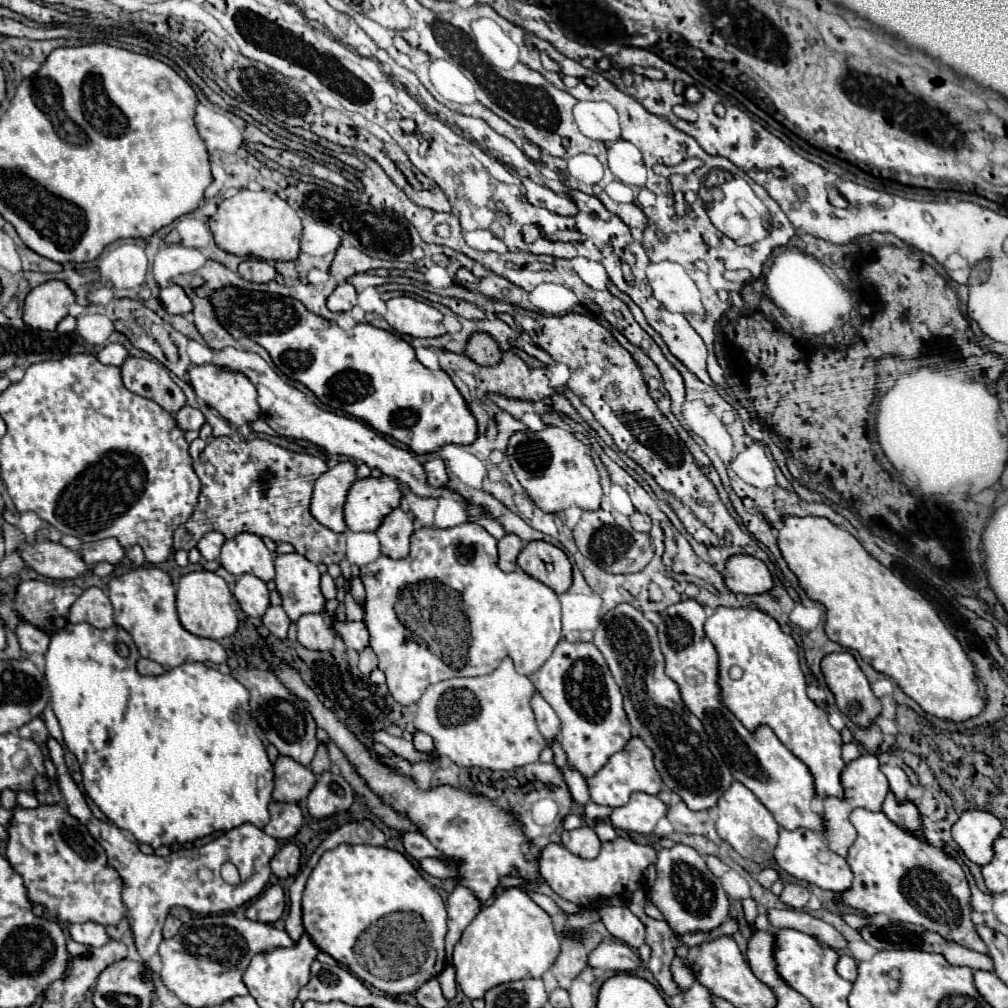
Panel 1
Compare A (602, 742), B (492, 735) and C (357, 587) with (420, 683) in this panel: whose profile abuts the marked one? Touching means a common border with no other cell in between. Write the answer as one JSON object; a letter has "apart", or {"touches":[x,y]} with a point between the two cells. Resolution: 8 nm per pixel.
{"A":{"touches":[548,658]},"B":{"touches":[475,676]},"C":{"touches":[363,585]}}

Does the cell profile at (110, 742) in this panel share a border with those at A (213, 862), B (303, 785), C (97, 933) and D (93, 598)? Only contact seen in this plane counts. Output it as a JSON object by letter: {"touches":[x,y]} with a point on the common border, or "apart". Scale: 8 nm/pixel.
{"A":{"touches":[234,828]},"B":{"touches":[273,781]},"C":"apart","D":{"touches":[91,625]}}

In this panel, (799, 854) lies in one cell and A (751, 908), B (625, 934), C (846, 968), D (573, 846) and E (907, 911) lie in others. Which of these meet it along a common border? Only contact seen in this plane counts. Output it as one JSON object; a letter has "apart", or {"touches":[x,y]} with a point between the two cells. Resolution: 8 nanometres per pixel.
{"A":"apart","B":"apart","C":"apart","D":"apart","E":{"touches":[852,876]}}

